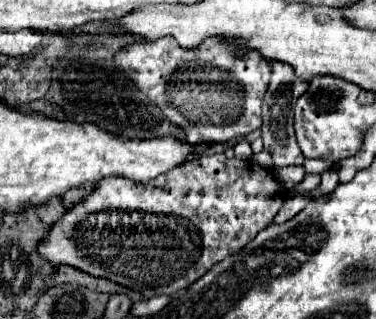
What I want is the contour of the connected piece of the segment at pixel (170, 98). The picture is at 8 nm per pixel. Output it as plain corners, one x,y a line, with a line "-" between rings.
163,36
157,40
133,42
121,48
113,60
115,68
123,72
135,88
147,94
163,110
167,120
173,126
181,128
187,136
187,142
193,146
241,140
261,126
261,100
269,84
271,64
267,60
261,60
257,52
249,52
249,56
245,56
241,44
225,44
225,40
205,40
197,48
181,48
177,40
173,40
173,36

